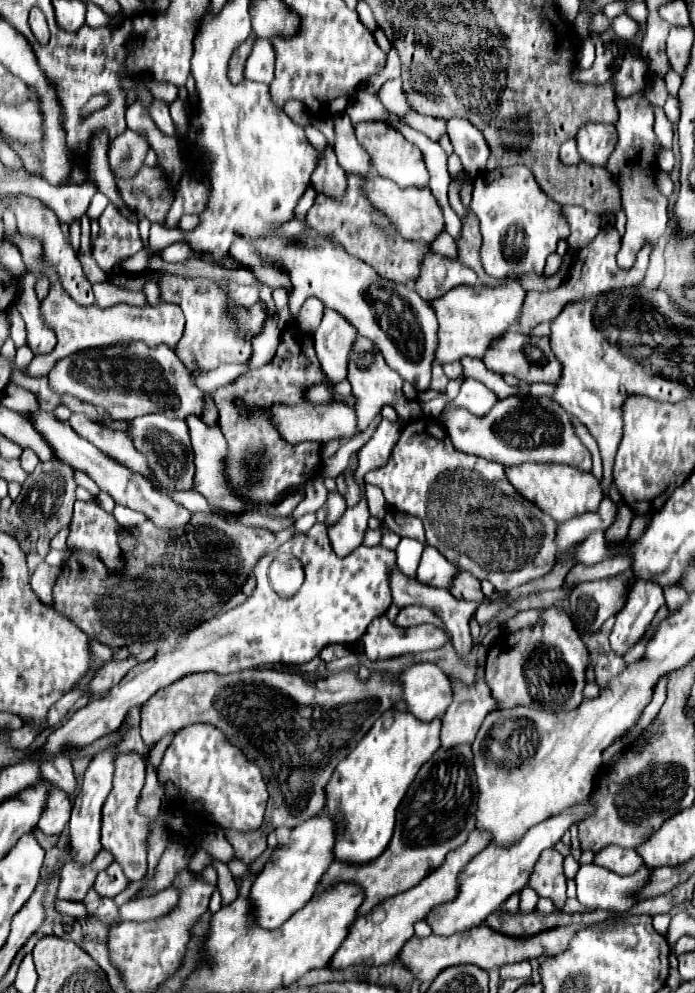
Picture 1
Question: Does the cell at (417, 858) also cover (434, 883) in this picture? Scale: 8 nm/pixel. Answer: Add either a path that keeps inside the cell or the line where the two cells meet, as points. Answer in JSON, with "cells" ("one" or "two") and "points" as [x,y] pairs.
{"cells":"two","points":[[360,916],[368,914],[382,901],[418,885],[424,877],[440,868],[444,864],[448,853],[461,847],[468,838],[468,835],[477,828]]}

